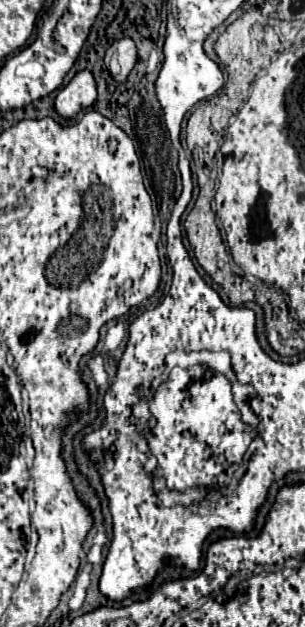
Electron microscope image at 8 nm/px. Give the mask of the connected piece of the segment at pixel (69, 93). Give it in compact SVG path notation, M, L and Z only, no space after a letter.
M80 71L74 79L62 87L56 95L54 109L64 119L74 119L80 111L88 109L96 101L96 83L90 71Z

